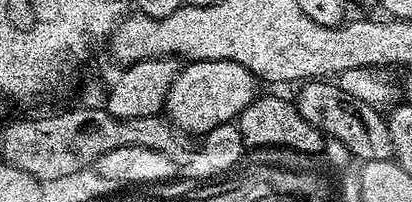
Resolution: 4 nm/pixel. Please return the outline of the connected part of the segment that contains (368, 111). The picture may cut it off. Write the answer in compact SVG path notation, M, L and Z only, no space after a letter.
M312 79L299 86L300 94L294 97L296 109L325 138L334 137L352 152L353 158L365 161L393 160L392 139L385 114L375 105L367 105L342 91L336 83L328 79Z

